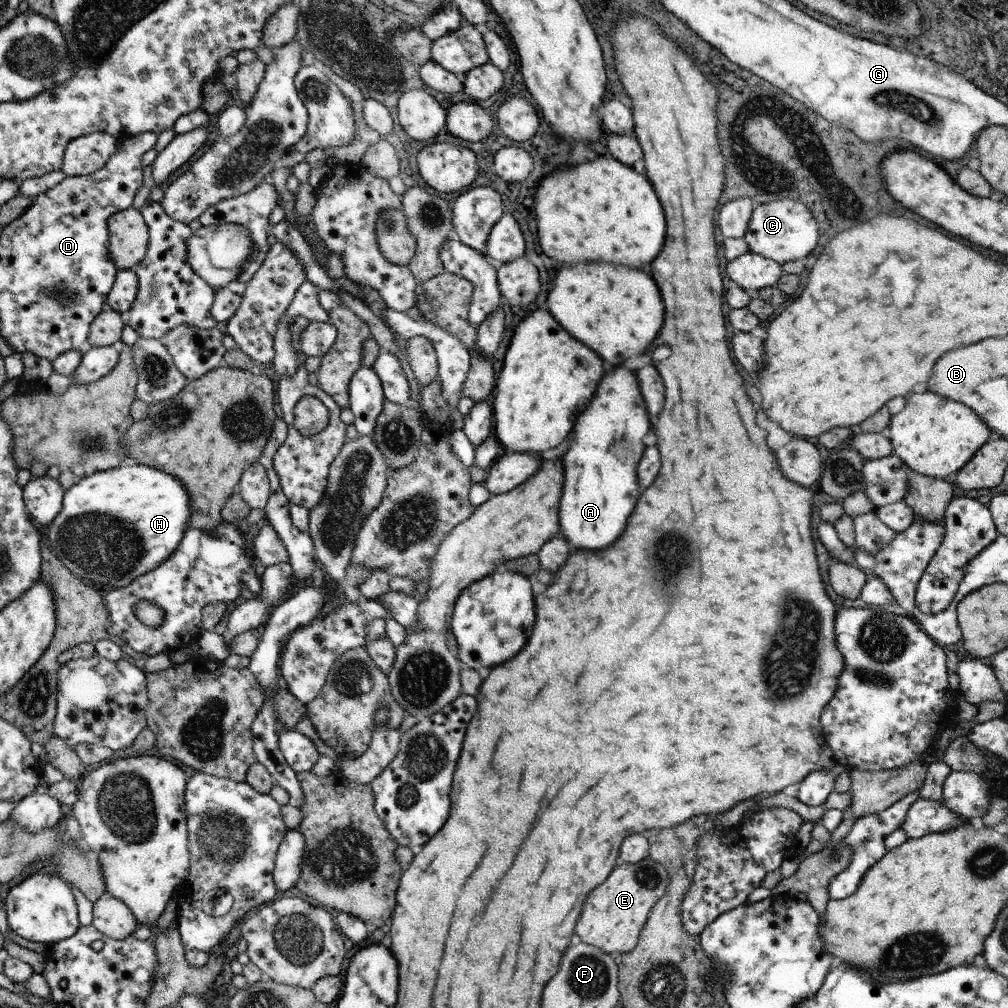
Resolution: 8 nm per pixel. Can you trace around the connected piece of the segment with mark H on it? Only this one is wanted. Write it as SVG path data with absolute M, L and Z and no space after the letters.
M129 457L124 460L119 467L109 469L108 471L101 471L93 473L92 476L85 476L78 484L72 486L67 495L63 497L63 511L48 526L44 532L44 541L47 543L48 548L54 552L54 555L68 568L72 575L80 578L82 582L92 585L96 591L102 589L118 589L120 587L128 587L131 583L140 579L140 576L147 575L148 572L155 571L160 564L167 562L171 555L179 548L186 535L189 524L191 523L191 494L187 492L187 488L180 481L178 477L171 476L165 471L136 463Z

